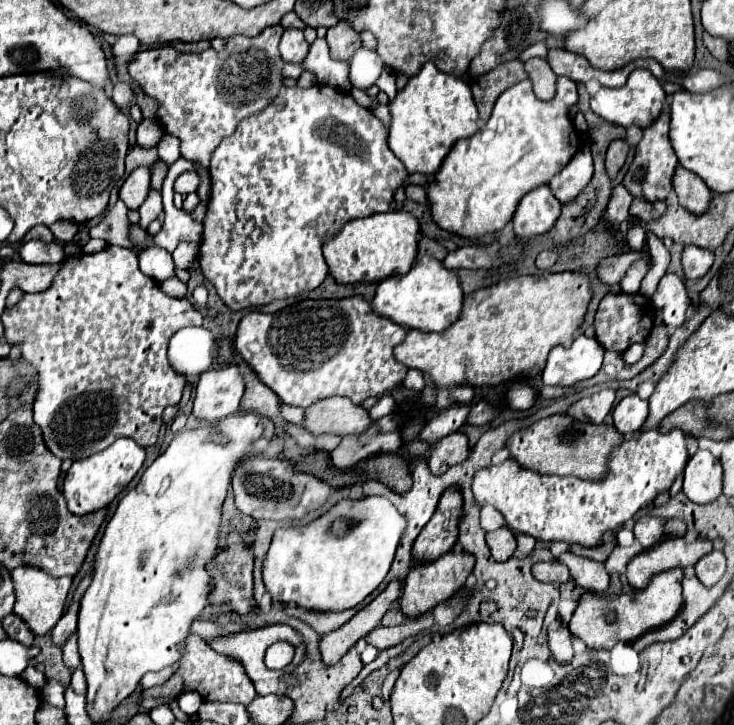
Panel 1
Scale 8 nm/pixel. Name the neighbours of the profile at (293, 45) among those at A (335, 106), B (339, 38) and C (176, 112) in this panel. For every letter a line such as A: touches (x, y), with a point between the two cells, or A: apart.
A: apart
B: apart
C: touches (278, 47)

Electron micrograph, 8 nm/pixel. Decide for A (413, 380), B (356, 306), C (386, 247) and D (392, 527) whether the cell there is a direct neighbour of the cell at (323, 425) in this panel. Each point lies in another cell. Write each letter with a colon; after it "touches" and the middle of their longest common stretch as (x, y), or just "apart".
A: apart
B: touches (336, 396)
C: apart
D: apart

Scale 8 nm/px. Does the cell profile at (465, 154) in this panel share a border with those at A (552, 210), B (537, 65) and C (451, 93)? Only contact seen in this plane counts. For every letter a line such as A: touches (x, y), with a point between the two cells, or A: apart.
A: touches (523, 197)
B: touches (539, 97)
C: touches (453, 145)

